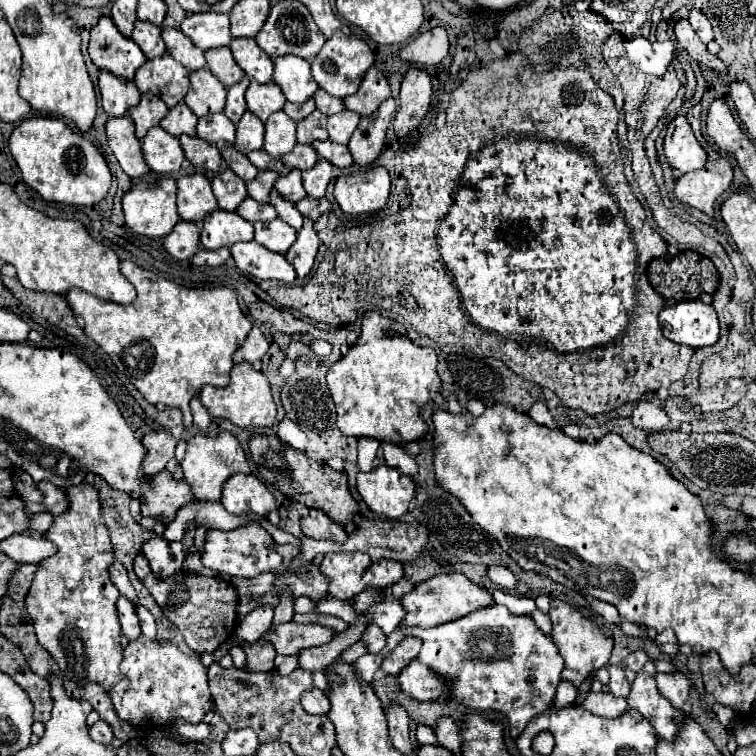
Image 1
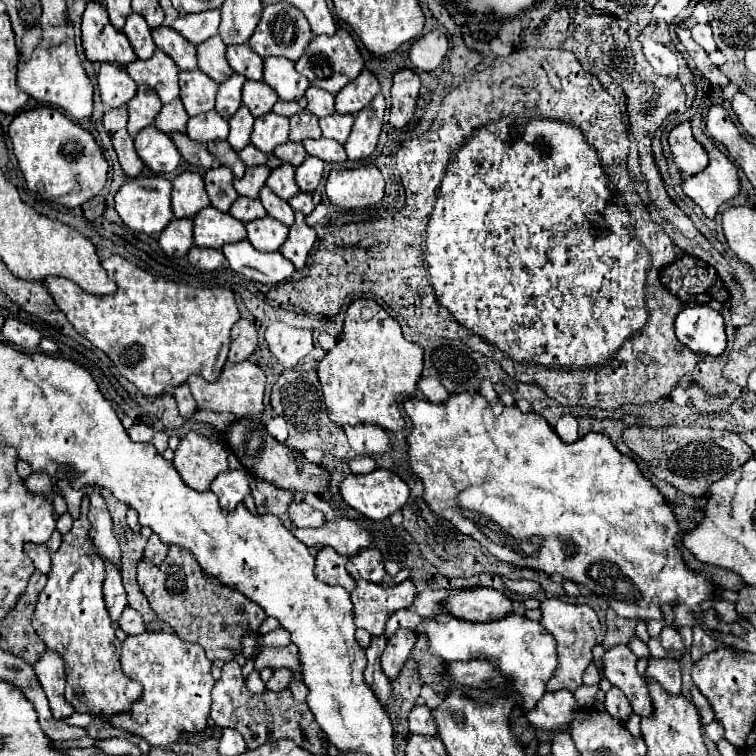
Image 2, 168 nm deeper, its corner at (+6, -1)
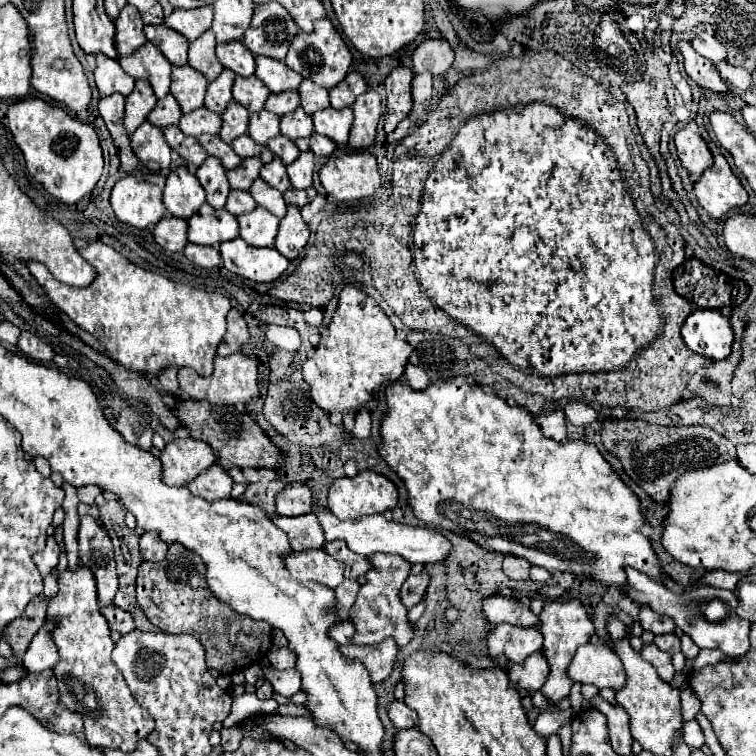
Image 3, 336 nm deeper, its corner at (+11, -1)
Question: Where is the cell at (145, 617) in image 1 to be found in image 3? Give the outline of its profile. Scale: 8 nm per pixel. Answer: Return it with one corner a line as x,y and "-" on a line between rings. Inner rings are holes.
107,605
107,607
101,607
101,613
103,613
103,617
107,619
109,627
111,627
113,631
119,631
121,635
131,633
131,631
135,629
133,617
131,617
127,611
119,609
117,605

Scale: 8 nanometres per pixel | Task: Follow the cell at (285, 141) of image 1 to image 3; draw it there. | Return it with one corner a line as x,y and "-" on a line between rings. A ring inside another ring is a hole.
261,109
257,113
251,113
247,133
253,141
265,145
269,139
279,135
279,117
267,109

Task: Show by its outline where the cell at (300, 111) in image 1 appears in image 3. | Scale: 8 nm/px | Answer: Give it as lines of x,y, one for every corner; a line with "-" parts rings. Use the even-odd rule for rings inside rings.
295,89
281,91
281,93
271,93
267,103
265,103
265,109
273,111
279,117
289,113
289,111
295,111
297,107
299,107
299,93

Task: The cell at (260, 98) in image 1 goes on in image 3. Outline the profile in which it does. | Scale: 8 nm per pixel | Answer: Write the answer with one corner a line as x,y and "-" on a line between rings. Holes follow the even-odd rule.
255,75
237,77
233,83
233,99
239,101
251,113
263,109
269,93
271,91
265,87
265,83
259,81

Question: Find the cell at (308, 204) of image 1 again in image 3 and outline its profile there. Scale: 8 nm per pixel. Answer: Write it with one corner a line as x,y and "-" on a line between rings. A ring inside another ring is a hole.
289,189
283,193
283,199
291,205
297,205
297,207
303,207
309,203
309,195
307,191
297,191
297,189

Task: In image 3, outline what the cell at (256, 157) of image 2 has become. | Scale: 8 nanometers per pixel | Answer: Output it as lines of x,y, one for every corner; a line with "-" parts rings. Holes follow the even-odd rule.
249,135
237,137
237,139
231,143
231,147
235,149
235,153
237,153
239,157
261,157
263,163
269,163
269,161
273,159
273,153
267,149
267,145
255,143

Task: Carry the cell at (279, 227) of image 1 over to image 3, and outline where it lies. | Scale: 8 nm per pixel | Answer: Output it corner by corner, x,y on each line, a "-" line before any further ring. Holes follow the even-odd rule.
263,207
239,217
241,237
253,247
273,247
279,219

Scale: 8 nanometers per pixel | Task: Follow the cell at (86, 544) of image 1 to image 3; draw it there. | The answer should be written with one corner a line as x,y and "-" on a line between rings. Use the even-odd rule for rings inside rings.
79,567
75,573
59,573
59,593
49,601
47,615
57,621
53,639
61,659
53,673
61,685
61,703
81,713
85,723
83,733
89,745
131,753
153,731
153,719
139,707
123,675
111,661
113,641
109,637
109,625
99,611
93,573
85,567
-
87,693
95,693
95,697
85,697

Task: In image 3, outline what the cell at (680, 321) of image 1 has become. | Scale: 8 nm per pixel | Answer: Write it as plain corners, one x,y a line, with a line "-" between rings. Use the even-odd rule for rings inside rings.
717,309
693,311
687,317
681,335
691,351
715,361
731,355
731,345
735,339
729,317
721,315

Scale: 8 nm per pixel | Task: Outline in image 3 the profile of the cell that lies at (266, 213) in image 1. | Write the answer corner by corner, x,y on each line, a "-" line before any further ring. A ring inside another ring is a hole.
235,189
229,193
227,205
225,205
225,209
229,213
233,213
235,217
239,217
243,213
251,213
255,207
257,207
257,203
249,191
235,191

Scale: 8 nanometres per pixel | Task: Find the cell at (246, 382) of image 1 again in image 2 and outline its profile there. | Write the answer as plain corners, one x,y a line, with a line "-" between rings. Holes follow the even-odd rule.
242,361
242,363
226,363
222,375
218,377
218,381
208,383
202,377
188,377
188,387
198,403
200,409
208,409
208,411
216,411
216,413
232,413
236,417
246,417
246,415
254,415
254,413
262,413
264,411
264,385
266,385
266,375
262,373
262,369
250,361

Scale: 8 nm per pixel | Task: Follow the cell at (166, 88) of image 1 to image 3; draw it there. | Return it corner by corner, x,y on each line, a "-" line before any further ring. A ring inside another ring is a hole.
145,43
137,51
133,51
127,57
119,57
119,63
125,73
129,73
135,79
145,79
151,83
157,99
165,97
169,93
171,83
171,63
165,59
165,55
153,45

